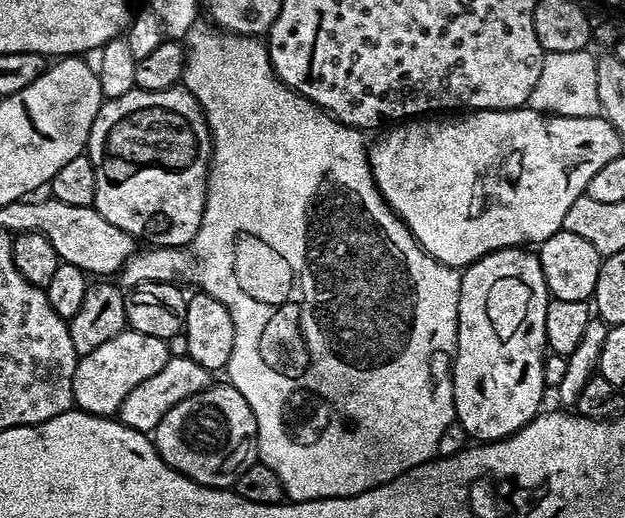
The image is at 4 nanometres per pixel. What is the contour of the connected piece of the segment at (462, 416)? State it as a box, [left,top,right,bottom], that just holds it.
[452,246,551,443]

